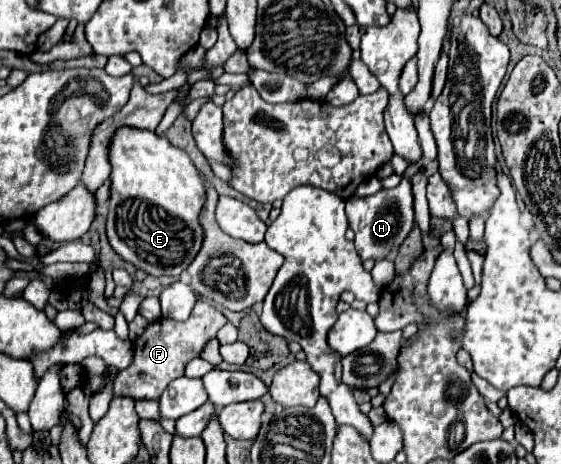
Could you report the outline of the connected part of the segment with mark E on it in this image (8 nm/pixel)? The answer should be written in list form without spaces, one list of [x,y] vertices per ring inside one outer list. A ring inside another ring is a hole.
[[[120,128],[108,154],[112,162],[112,198],[106,236],[112,250],[146,274],[178,278],[204,242],[198,216],[206,204],[206,188],[198,168],[182,148],[148,130]]]

